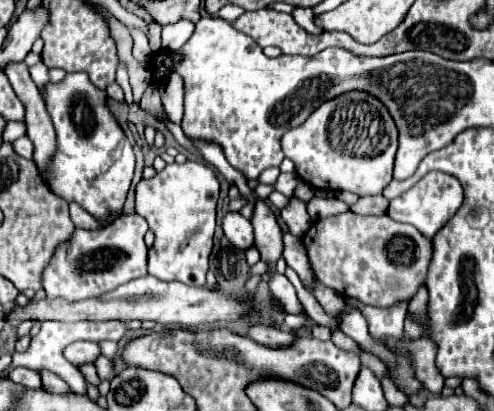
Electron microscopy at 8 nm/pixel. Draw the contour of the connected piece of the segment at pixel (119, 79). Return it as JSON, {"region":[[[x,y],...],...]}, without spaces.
{"region":[[[119,63],[116,72],[116,82],[121,86],[124,92],[125,102],[127,104],[133,103],[133,93],[131,87],[129,86],[128,73],[122,63]]]}

